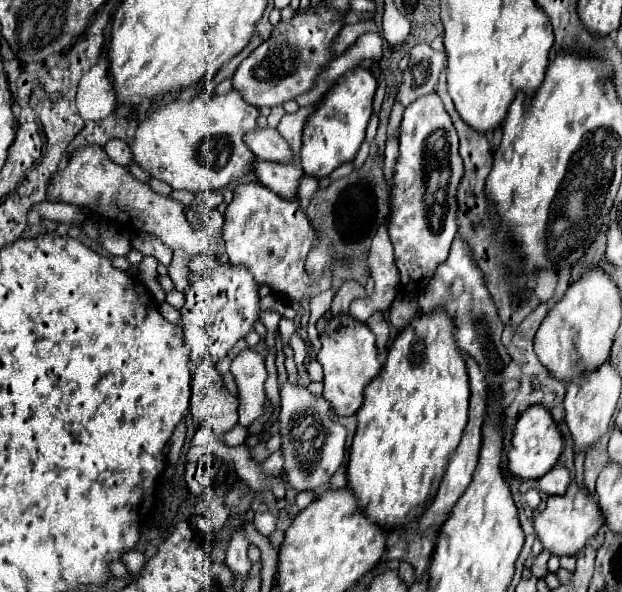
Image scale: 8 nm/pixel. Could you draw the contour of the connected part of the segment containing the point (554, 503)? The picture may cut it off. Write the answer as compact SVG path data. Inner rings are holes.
M571 482L563 496L547 498L547 506L543 512L539 512L533 518L533 526L535 526L535 532L541 538L543 546L551 554L565 556L565 554L577 554L581 548L585 548L589 544L589 540L599 532L599 528L605 526L605 516L601 514L601 508L599 508L595 496L589 494L589 490L585 486Z

